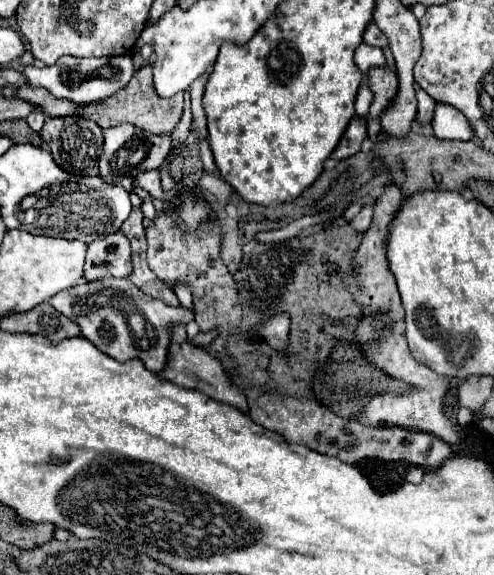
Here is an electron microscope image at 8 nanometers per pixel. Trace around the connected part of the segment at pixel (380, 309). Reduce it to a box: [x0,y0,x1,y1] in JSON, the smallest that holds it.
[348,185,458,443]

